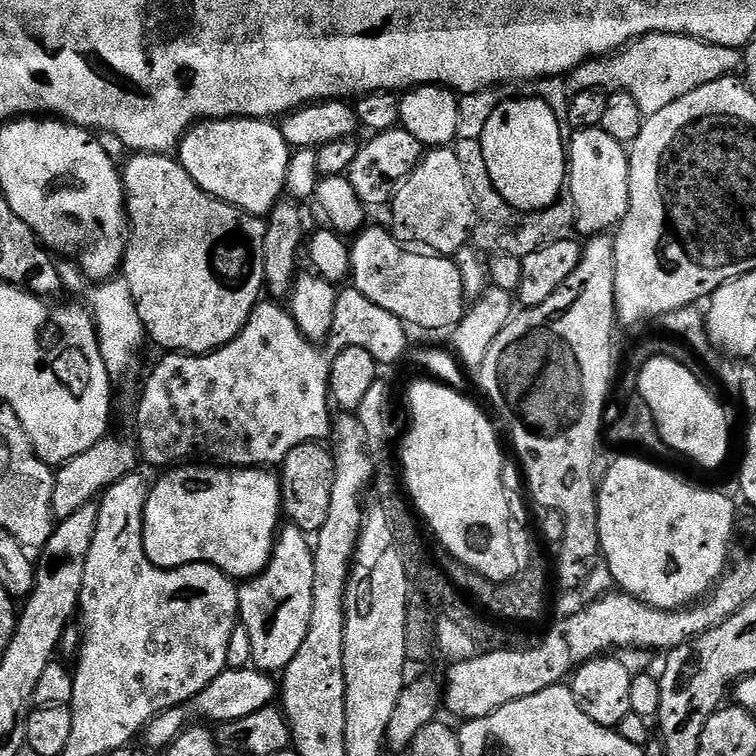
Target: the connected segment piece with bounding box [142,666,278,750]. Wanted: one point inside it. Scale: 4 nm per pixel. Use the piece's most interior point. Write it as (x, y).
(237, 693)

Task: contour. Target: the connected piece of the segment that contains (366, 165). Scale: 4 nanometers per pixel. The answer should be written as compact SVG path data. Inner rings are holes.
M399 126L369 135L367 138L368 141L360 144L354 162L350 162L346 173L348 184L354 186L354 194L358 194L358 198L369 209L380 208L383 204L385 207L390 198L396 195L397 187L420 165L426 149L418 142L418 138L414 138L414 134Z

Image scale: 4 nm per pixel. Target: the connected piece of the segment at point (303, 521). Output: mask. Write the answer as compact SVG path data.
M320 442L294 446L290 454L286 454L284 463L279 465L278 479L280 481L280 507L287 523L291 527L302 530L305 534L315 534L326 526L326 514L330 514L330 502L332 501L332 483L336 473L336 462L331 451L324 449Z

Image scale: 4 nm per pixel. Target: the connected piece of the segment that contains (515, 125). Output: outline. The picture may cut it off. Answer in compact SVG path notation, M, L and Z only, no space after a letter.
M542 98L536 100L501 99L490 114L486 130L479 141L486 170L502 194L504 201L521 214L544 212L559 198L566 188L566 136L558 126L558 118Z

